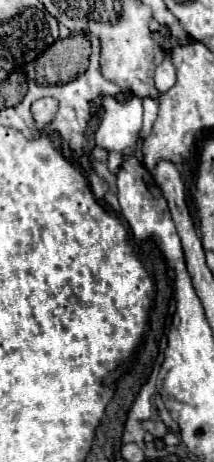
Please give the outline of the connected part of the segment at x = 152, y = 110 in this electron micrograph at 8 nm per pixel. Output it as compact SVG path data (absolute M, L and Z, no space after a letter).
M154 97L144 99L144 125L142 125L142 131L140 131L140 139L150 135L154 121L156 121L156 115L158 115L158 107L160 107L158 99L154 99Z

